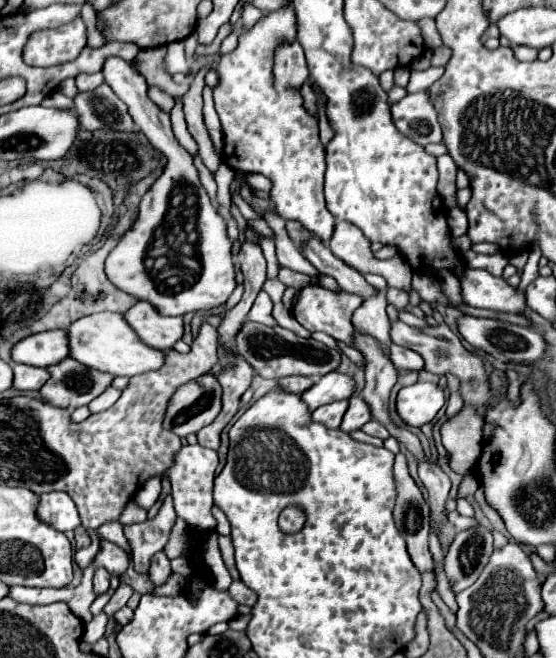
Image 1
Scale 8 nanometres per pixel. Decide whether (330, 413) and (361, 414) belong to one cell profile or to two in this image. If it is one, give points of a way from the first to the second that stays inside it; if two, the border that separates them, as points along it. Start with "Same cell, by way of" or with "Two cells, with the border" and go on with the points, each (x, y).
Two cells, with the border (338, 429), (338, 427), (341, 425), (343, 416), (347, 411), (348, 399)

